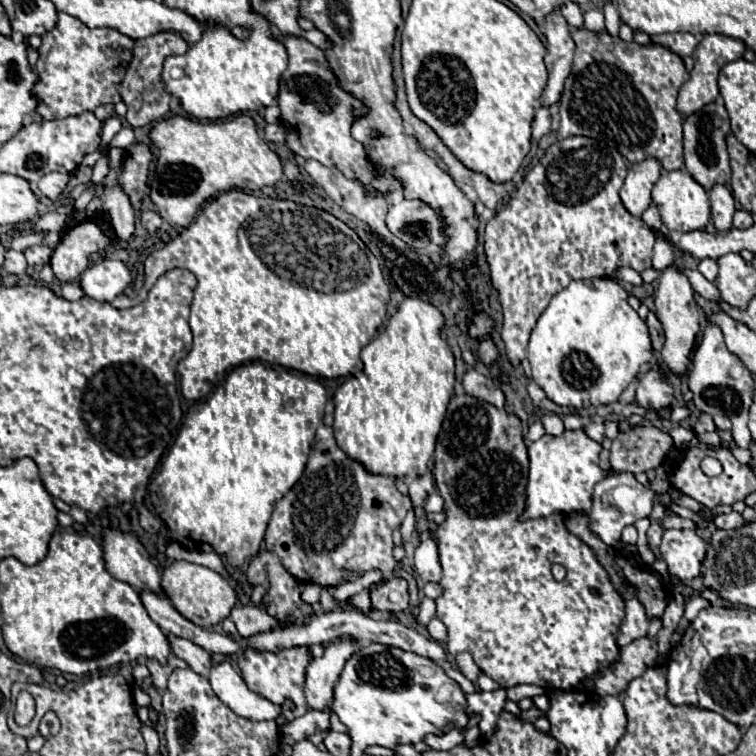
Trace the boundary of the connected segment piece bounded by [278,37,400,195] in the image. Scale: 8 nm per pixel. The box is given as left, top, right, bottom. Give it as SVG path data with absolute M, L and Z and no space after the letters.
M280 37L288 51L288 69L280 79L278 107L282 111L282 125L286 127L288 139L286 145L292 153L302 155L304 159L316 159L326 167L340 169L346 177L358 179L370 191L386 195L392 189L400 189L400 181L380 175L374 165L368 161L364 145L352 139L350 127L356 115L366 113L364 105L352 99L346 91L340 89L336 77L332 75L324 51L300 37Z

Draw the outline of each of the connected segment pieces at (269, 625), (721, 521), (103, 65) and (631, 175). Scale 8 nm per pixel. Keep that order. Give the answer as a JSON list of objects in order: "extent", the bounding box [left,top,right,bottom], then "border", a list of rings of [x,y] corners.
[{"extent":[230,607,296,635],"border":[[[234,607],[230,613],[230,619],[234,621],[234,625],[238,627],[240,635],[254,635],[254,633],[264,633],[264,631],[276,631],[282,627],[290,627],[296,623],[296,619],[292,615],[284,617],[284,619],[276,619],[272,617],[266,609],[262,607]]]},{"extent":[714,511,750,531],"border":[[[732,511],[732,513],[728,513],[728,515],[718,515],[718,517],[714,517],[714,525],[718,527],[718,529],[726,529],[726,531],[730,531],[730,529],[736,529],[736,527],[744,527],[744,523],[750,523],[750,521],[746,521],[740,513],[736,513],[736,511]]]},{"extent":[34,13,134,119],"border":[[[58,13],[56,27],[42,37],[36,73],[40,77],[34,93],[42,99],[36,107],[44,119],[66,119],[84,111],[94,111],[104,103],[120,101],[120,81],[132,57],[134,41],[116,29],[90,29],[80,19]]]},{"extent":[620,159,662,215],"border":[[[644,159],[640,163],[630,165],[620,197],[624,207],[632,215],[642,215],[646,207],[652,203],[652,187],[660,179],[660,175],[662,167],[658,159]]]}]

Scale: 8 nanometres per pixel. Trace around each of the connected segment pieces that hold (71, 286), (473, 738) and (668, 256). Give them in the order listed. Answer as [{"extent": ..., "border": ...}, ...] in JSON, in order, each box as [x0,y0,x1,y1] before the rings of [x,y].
[{"extent":[62,283,84,301],"border":[[[64,283],[64,285],[62,285],[62,297],[64,297],[64,299],[76,301],[76,299],[80,299],[82,295],[84,295],[84,291],[82,291],[82,287],[80,287],[78,283]]]},{"extent":[464,715,480,747],"border":[[[472,715],[470,721],[468,721],[468,729],[466,729],[466,739],[464,739],[464,745],[472,747],[476,745],[476,741],[480,739],[480,729],[478,729],[478,723],[480,723],[480,715]]]},{"extent":[652,229,674,271],"border":[[[664,229],[656,231],[658,239],[656,239],[656,245],[654,245],[654,257],[652,257],[652,265],[654,265],[656,271],[666,269],[672,263],[672,259],[674,259],[674,247],[672,247],[672,243],[664,241],[662,233],[666,233],[666,231]]]}]

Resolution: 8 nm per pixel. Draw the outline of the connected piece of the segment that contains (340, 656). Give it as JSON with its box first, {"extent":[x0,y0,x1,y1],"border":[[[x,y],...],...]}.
{"extent":[304,639,354,709],"border":[[[338,639],[324,647],[324,655],[312,659],[306,667],[304,695],[310,709],[326,709],[332,701],[332,689],[338,681],[346,659],[354,653],[354,639]]]}

